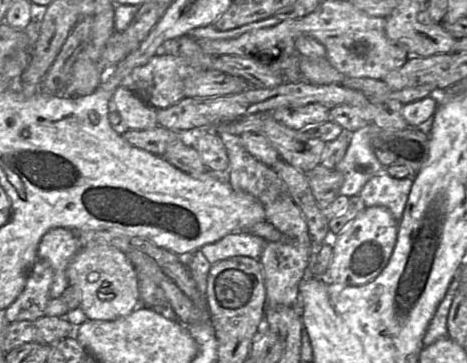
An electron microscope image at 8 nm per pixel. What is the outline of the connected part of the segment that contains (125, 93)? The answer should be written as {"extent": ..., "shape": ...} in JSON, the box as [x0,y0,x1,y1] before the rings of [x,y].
{"extent":[112,86,158,130],"shape":[[[124,86],[115,90],[112,107],[120,114],[122,124],[127,129],[142,130],[158,126],[157,109]]]}

